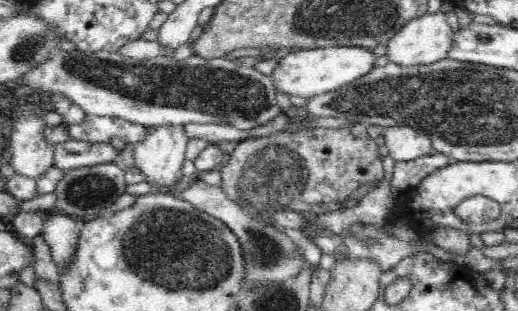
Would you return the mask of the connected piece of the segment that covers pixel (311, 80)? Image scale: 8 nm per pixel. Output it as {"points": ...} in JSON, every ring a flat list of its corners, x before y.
{"points":[[359,46,313,47,291,51,279,59,271,77,275,83,275,90,280,90,289,97,295,95,310,99,312,96,337,90,365,76,373,70,375,59,375,53,371,49]]}

